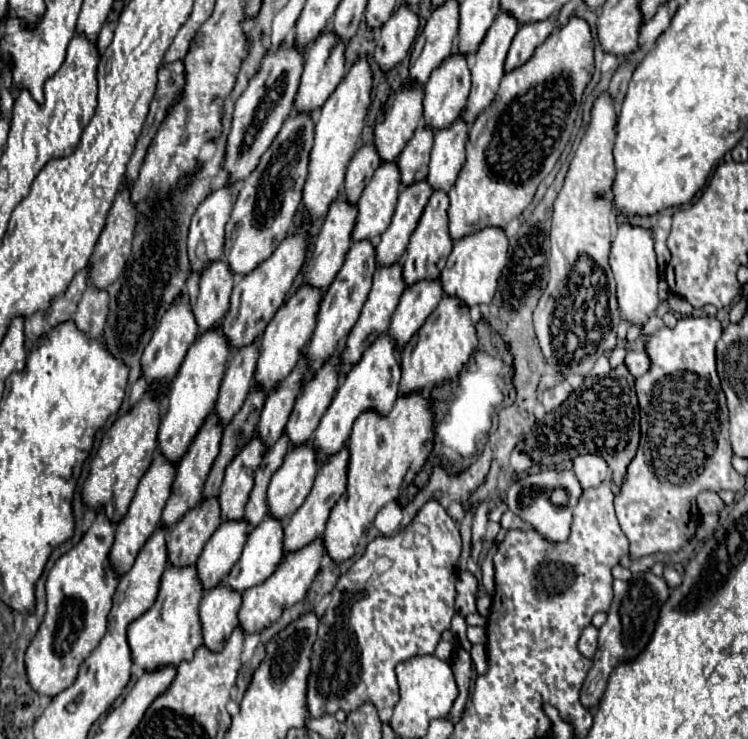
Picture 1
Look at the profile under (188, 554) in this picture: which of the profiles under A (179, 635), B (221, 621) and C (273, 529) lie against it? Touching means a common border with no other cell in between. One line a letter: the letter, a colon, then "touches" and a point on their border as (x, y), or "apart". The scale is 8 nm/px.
A: touches (180, 567)
B: apart
C: apart

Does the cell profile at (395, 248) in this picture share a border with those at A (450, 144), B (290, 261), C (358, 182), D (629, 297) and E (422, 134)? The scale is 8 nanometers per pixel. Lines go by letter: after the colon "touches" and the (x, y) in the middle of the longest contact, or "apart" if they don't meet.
A: touches (429, 185)
B: apart
C: apart
D: apart
E: touches (413, 183)

